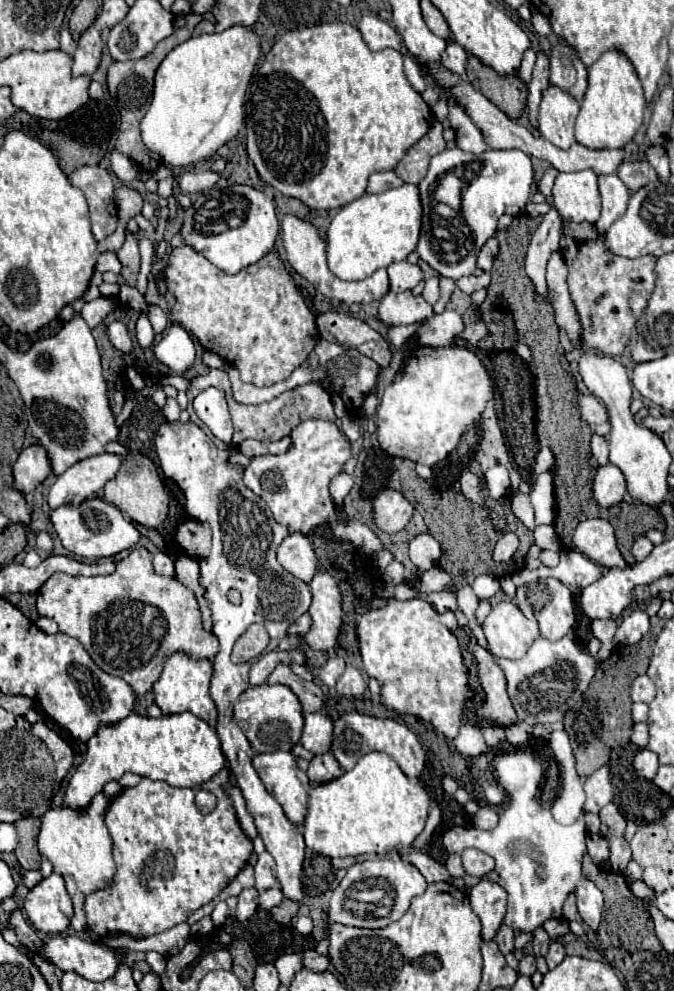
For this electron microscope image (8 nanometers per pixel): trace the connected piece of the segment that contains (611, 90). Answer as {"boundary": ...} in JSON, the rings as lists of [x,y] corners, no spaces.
{"boundary":[[[606,51],[588,69],[588,89],[576,119],[576,141],[590,149],[622,149],[642,125],[646,101],[632,63],[618,51]]]}

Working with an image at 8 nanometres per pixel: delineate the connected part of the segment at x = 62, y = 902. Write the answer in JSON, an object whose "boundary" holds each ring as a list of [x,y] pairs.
{"boundary":[[[58,873],[42,879],[24,899],[24,909],[40,933],[62,933],[72,919],[72,899]]]}

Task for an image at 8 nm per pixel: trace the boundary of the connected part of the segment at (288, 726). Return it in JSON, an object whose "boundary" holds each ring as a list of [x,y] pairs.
{"boundary":[[[264,683],[258,687],[248,687],[234,703],[234,719],[256,753],[292,751],[292,747],[300,741],[304,727],[302,705],[298,697],[292,693],[292,689],[286,685]]]}

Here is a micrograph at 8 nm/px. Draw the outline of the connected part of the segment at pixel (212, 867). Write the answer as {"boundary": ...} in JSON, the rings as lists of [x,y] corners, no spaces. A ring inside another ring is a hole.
{"boundary":[[[222,769],[216,777],[206,781],[206,785],[180,789],[170,787],[164,781],[142,779],[136,787],[124,789],[118,799],[112,799],[106,811],[106,825],[110,827],[110,837],[114,843],[114,861],[116,875],[114,885],[102,891],[94,891],[88,895],[84,911],[88,917],[86,935],[92,939],[100,939],[110,933],[128,933],[132,937],[148,937],[162,933],[178,923],[184,923],[192,911],[200,909],[208,901],[212,901],[246,865],[252,855],[252,841],[244,835],[232,799],[228,795],[230,773]],[[206,789],[218,797],[218,805],[210,815],[202,815],[194,803],[194,795]]]}

